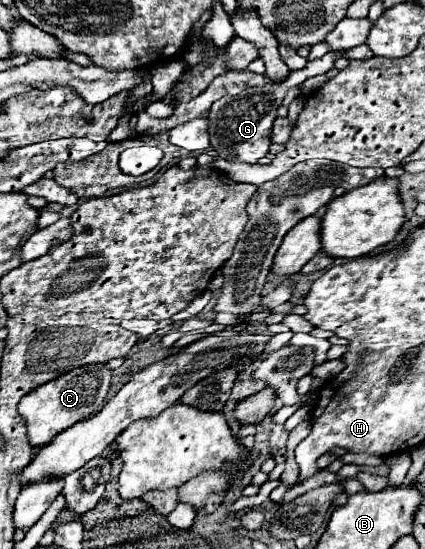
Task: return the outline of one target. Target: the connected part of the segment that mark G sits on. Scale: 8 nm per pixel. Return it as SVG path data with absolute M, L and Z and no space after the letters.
M288 78L280 84L266 84L266 86L250 86L246 96L222 96L216 100L206 118L208 118L208 134L210 146L218 152L220 158L238 160L254 164L266 156L270 148L270 130L276 118L276 110L282 104L284 94L290 90Z

